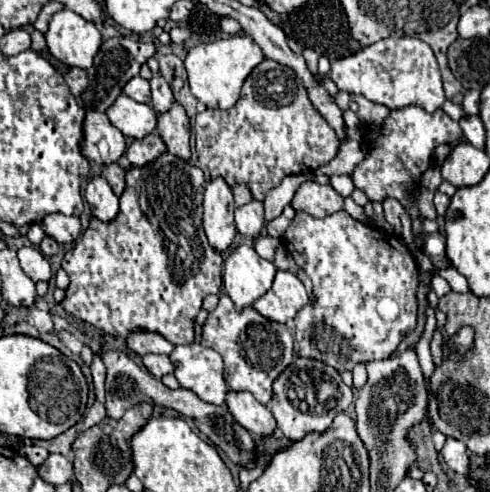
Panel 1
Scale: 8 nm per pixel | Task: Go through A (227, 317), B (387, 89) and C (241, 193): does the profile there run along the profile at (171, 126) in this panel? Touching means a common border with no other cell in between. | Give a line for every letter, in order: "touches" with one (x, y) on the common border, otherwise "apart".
A: apart
B: apart
C: apart

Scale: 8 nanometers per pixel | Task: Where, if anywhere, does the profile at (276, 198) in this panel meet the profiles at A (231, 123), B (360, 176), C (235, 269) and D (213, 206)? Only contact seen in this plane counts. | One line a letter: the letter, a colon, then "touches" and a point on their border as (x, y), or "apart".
A: touches (283, 178)
B: apart
C: apart
D: apart

